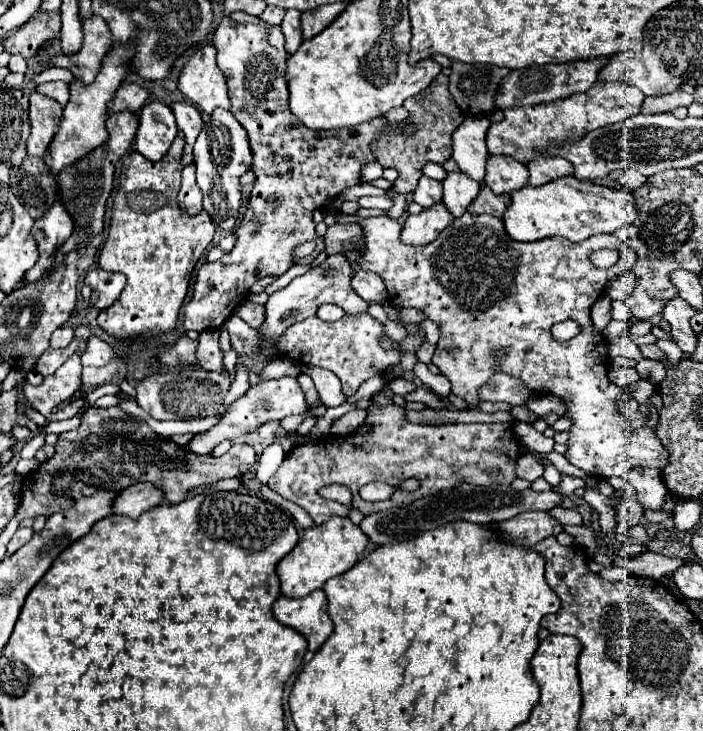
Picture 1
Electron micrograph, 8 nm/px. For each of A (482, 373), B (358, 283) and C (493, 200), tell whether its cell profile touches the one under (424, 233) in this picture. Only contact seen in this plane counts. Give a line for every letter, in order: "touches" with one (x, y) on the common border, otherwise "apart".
A: touches (427, 243)
B: apart
C: apart

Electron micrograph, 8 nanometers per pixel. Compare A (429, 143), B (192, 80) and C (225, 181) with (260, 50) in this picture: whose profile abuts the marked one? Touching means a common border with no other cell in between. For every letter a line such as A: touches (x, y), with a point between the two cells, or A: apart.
A: touches (371, 143)
B: touches (222, 73)
C: touches (247, 136)

